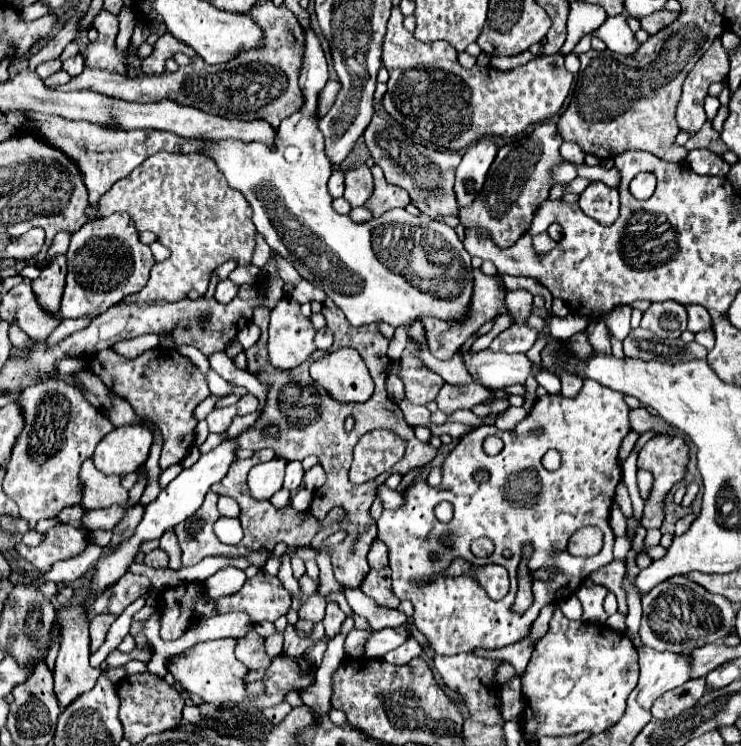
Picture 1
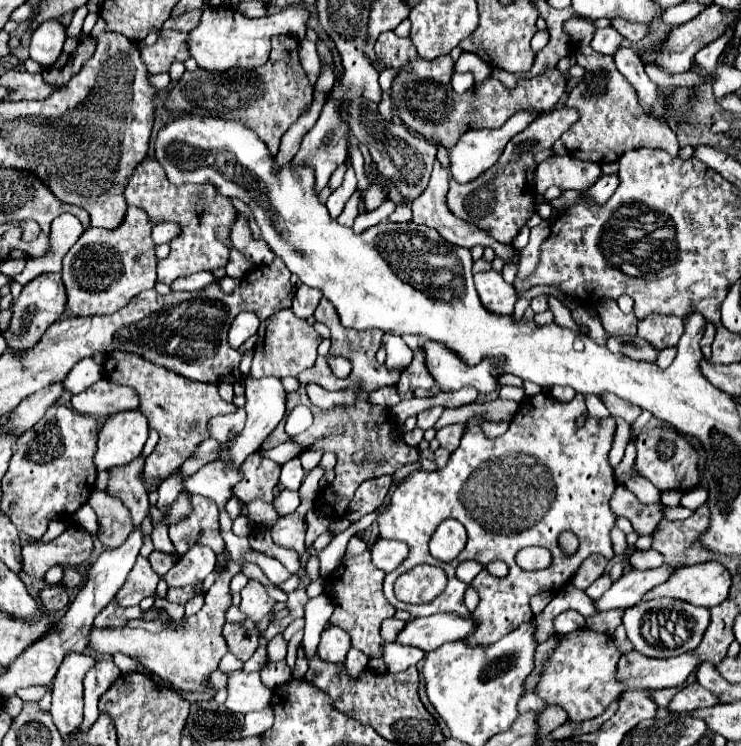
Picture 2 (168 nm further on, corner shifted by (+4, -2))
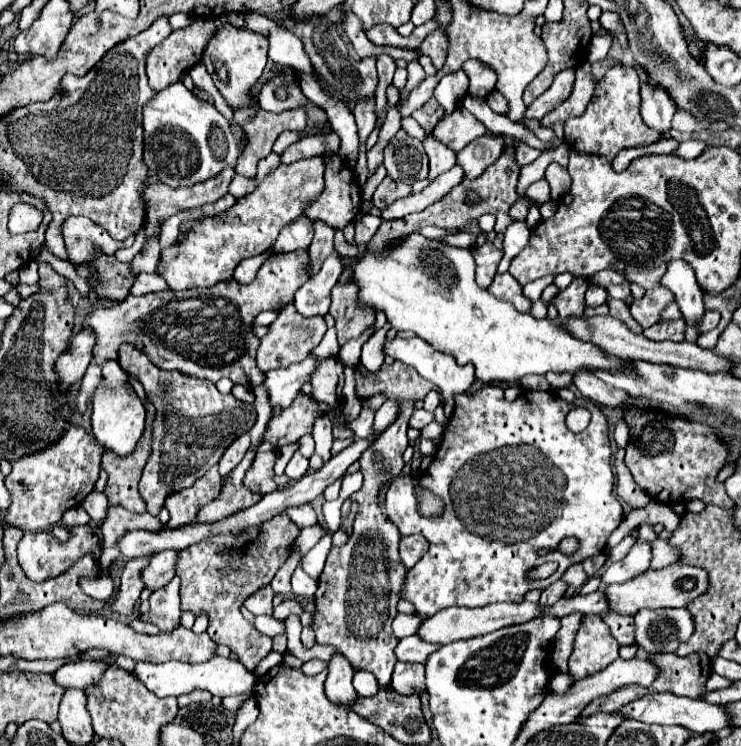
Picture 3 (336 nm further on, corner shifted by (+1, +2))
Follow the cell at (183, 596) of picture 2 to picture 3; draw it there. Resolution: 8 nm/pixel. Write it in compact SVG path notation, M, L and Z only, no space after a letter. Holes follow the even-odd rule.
M279 513L261 525L247 527L241 535L211 535L178 555L176 575L181 581L181 611L191 611L195 617L205 613L209 617L209 637L217 645L227 645L235 651L239 661L251 673L255 673L259 661L269 655L271 639L259 635L255 627L245 621L241 605L247 597L271 583L277 569L289 559L297 535L297 525L287 517L287 513Z

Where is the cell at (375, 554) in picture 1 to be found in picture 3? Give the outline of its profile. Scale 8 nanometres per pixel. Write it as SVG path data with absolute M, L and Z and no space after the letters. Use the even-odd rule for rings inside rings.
M411 535L401 539L401 561L407 569L411 569L427 551L429 543L423 535Z

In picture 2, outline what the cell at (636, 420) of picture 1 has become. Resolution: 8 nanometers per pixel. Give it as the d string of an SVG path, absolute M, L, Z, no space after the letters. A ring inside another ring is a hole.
M602 395L602 399L604 399L608 411L610 411L614 417L620 417L620 419L624 419L624 421L630 423L630 425L632 425L632 423L640 417L640 413L642 413L640 407L634 407L632 403L626 403L626 401L618 399L616 395Z

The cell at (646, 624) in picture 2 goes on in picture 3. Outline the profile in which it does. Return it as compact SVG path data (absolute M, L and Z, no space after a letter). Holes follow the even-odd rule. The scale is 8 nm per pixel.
M645 609L635 617L637 643L647 653L675 653L677 645L689 639L689 633L693 633L693 619L687 609Z

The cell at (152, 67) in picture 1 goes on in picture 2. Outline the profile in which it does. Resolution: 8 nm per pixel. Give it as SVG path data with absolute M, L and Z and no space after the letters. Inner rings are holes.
M162 31L152 47L142 49L142 61L148 73L166 73L174 61L186 61L190 57L186 47L186 33L182 31Z

